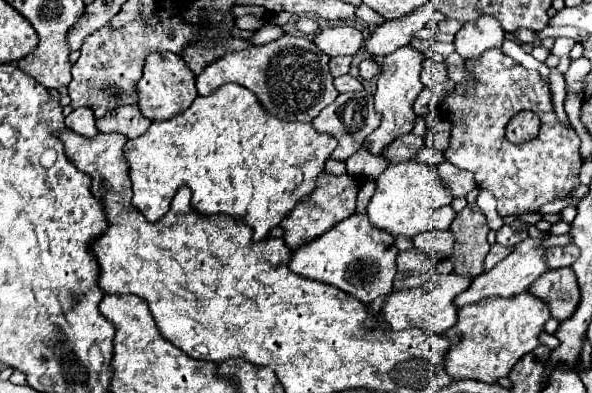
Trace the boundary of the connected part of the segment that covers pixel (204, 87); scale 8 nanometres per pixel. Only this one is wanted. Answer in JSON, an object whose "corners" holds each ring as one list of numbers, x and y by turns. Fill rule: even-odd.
{"corners":[[283,36,269,44,231,52,215,60,215,64,207,66,203,74,197,76,197,92,201,96,207,96,219,86,235,82,249,88,259,98,263,108,279,120,309,124,327,104,331,104,339,96,337,88,333,86,329,60,331,58,325,52,319,52,313,42,305,38]]}

